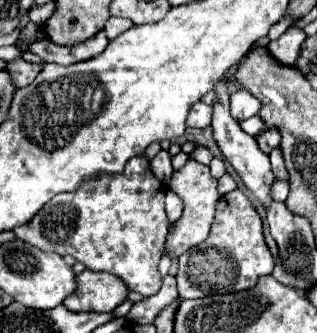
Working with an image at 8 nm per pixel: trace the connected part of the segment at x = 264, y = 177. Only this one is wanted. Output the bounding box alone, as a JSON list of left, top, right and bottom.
[212,76,274,206]

